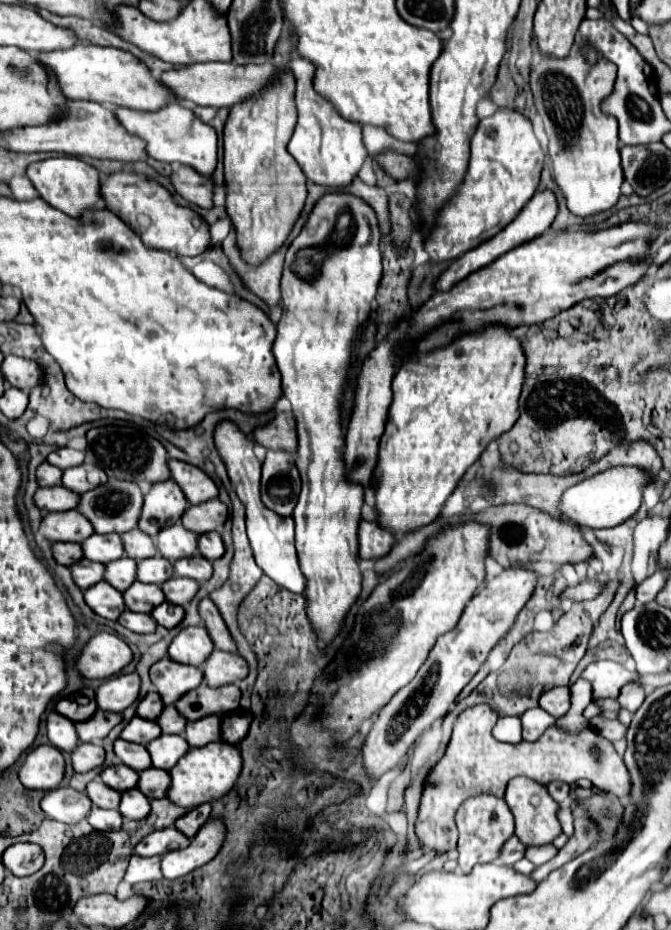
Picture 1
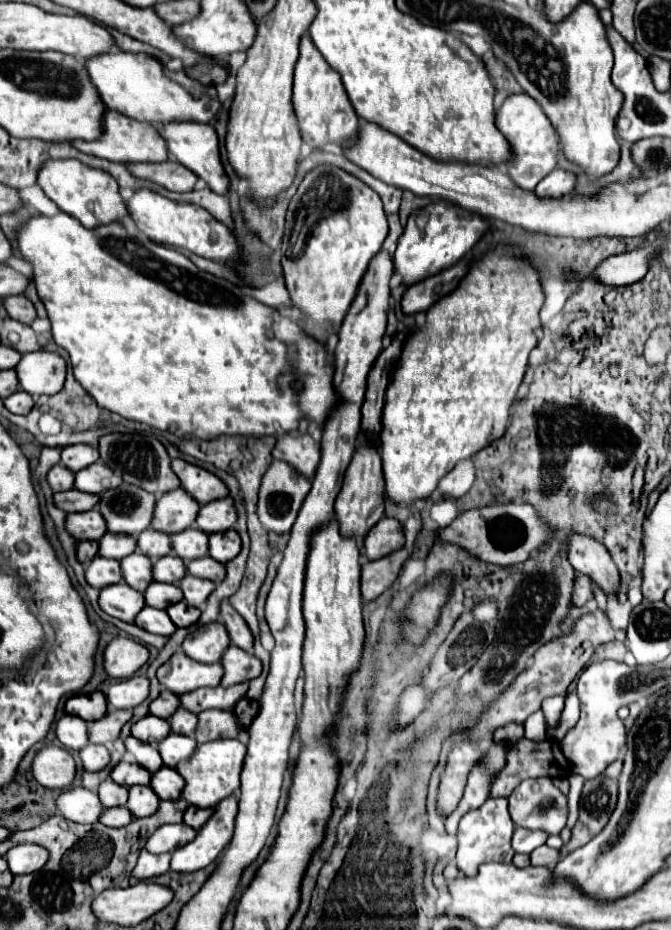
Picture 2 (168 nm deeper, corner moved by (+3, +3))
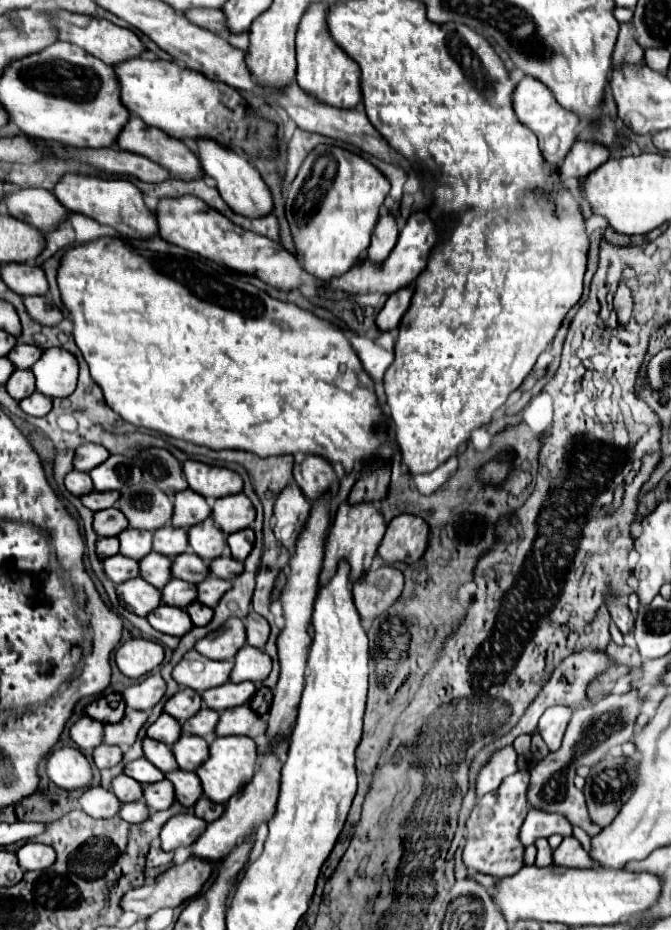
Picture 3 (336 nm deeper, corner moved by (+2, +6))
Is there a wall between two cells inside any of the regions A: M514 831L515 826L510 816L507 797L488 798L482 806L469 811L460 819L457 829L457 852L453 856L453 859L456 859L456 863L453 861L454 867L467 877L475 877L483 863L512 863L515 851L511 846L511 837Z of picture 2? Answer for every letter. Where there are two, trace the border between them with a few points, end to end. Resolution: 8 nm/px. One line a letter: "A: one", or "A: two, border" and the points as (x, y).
A: one

